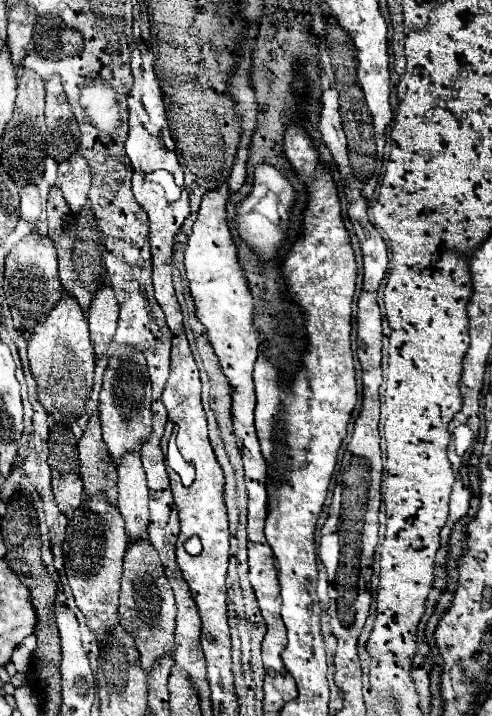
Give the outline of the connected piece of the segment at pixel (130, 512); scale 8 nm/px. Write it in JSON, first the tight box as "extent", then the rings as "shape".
{"extent":[117,452,149,538],"shape":[[[137,452],[125,454],[117,462],[117,486],[119,486],[119,500],[117,506],[125,518],[129,538],[141,538],[147,534],[149,524],[149,492],[147,492],[147,478],[141,466],[141,458]]]}

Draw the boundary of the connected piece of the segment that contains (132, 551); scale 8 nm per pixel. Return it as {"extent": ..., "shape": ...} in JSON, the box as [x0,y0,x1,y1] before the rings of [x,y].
{"extent":[119,538,175,674],"shape":[[[149,538],[135,540],[127,546],[123,556],[123,574],[121,574],[121,596],[119,596],[119,618],[123,628],[135,638],[139,660],[143,670],[149,674],[155,660],[173,650],[173,632],[175,632],[175,598],[165,578],[163,564],[155,552]]]}

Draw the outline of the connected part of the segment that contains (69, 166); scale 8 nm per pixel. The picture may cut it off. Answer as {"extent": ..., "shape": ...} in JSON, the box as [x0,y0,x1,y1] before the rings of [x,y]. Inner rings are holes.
{"extent":[55,152,91,212],"shape":[[[75,152],[69,160],[63,160],[59,164],[59,174],[55,184],[61,188],[63,198],[71,206],[73,212],[79,212],[85,202],[91,188],[91,172],[87,166],[87,160]]]}

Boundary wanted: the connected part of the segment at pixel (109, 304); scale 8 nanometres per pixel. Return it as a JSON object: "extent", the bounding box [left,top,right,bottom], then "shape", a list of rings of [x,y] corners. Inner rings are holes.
{"extent":[87,286,119,356],"shape":[[[101,286],[87,310],[91,340],[93,340],[93,348],[95,348],[97,356],[105,354],[105,350],[117,330],[117,318],[119,318],[117,298],[115,298],[111,286]]]}

